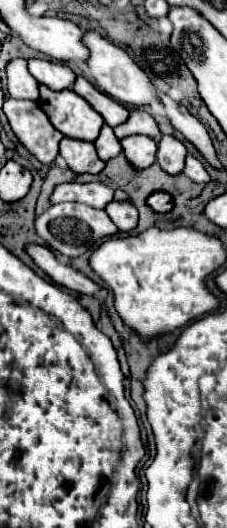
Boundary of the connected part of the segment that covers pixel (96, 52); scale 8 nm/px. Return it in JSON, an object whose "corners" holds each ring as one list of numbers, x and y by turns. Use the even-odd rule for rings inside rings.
{"corners":[[83,30,83,38,81,42,87,46,89,50,89,58,87,58,87,72,95,78,97,86,113,96,115,100,119,100,121,104,129,106,129,108,141,108,145,104,153,104,159,102,155,88,151,84,151,80,147,78,147,74,131,60,131,56,117,44,113,44,111,40,107,40,105,36,101,36,97,30]]}

